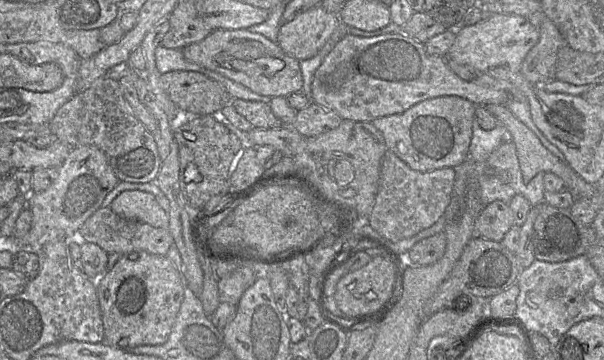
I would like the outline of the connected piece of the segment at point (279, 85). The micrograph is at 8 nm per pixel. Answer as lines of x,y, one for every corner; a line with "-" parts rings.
247,29
213,30
202,41
184,47
182,53
186,60
219,73
259,95
287,97
302,91
300,61
288,56
277,42

